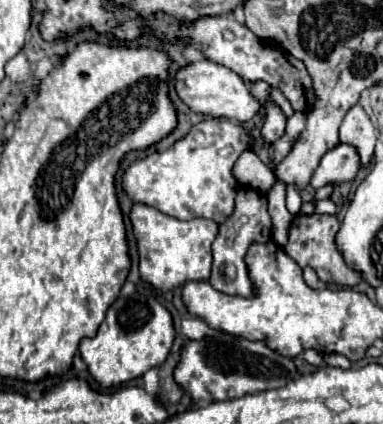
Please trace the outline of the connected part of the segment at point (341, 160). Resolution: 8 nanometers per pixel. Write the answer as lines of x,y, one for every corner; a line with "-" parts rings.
336,145
322,157
310,185
314,189
326,187
328,183
338,187
344,181
352,181
358,169
360,169
360,159
356,149
350,145

